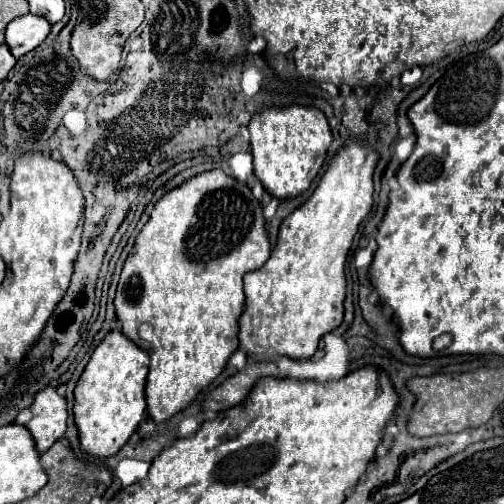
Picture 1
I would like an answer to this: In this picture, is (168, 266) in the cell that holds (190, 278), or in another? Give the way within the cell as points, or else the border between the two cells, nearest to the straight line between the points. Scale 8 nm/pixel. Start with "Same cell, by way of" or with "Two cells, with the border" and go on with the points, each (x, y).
Same cell, by way of (188, 268)

